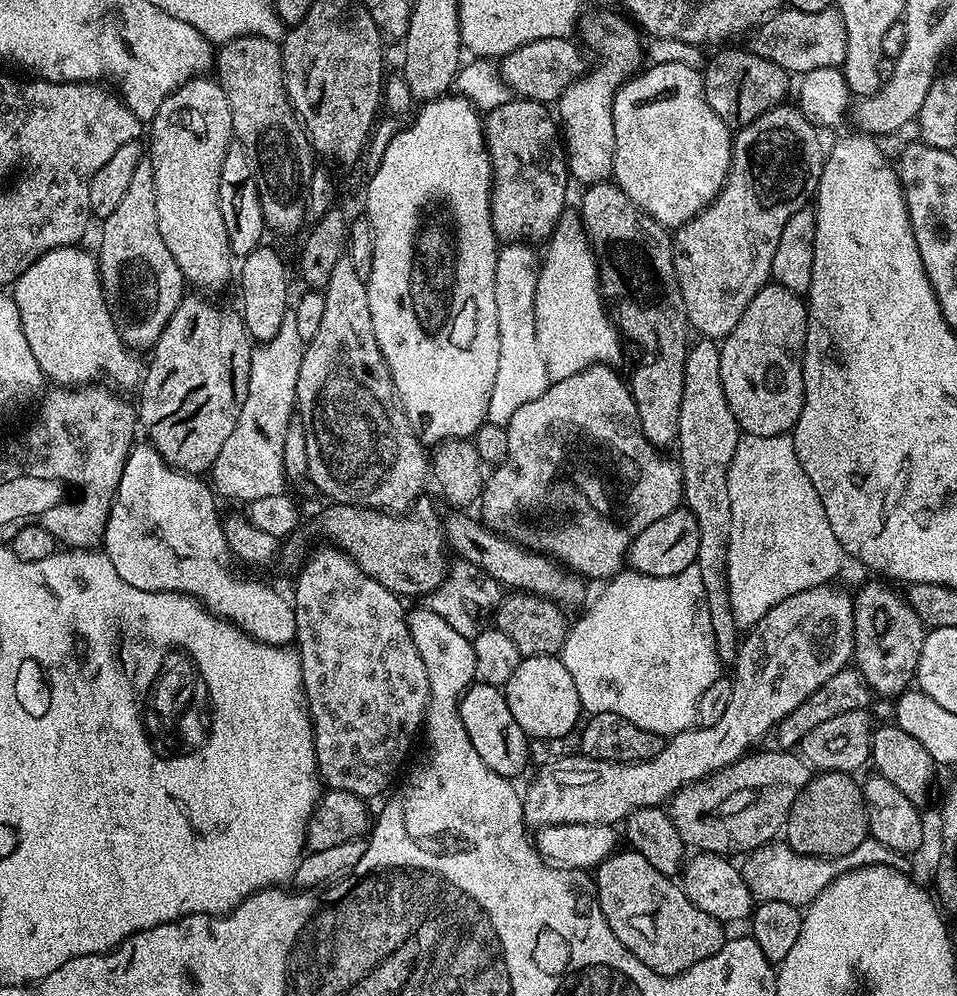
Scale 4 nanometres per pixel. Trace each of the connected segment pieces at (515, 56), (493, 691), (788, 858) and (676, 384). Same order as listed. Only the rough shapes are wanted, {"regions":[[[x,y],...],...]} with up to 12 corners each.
{"regions":[[[571,39],[520,45],[498,71],[517,97],[551,105],[585,75]],[[469,684],[459,716],[478,758],[505,778],[529,737],[497,685]],[[867,838],[834,859],[784,842],[749,853],[741,876],[755,899],[807,907],[844,873],[899,867],[901,855]],[[615,183],[578,211],[642,434],[676,444],[690,325],[669,229]]]}

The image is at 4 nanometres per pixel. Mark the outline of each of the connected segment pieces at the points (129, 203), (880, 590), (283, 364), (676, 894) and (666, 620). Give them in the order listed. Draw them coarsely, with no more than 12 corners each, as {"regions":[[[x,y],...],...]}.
{"regions":[[[151,159],[103,220],[98,263],[125,344],[155,345],[186,295],[158,234]],[[880,578],[854,592],[854,664],[892,698],[916,679],[926,629]],[[289,310],[253,351],[234,434],[210,469],[223,499],[285,491],[305,343]],[[642,854],[594,869],[614,938],[677,976],[726,939]],[[695,563],[621,570],[558,653],[665,738],[722,671]]]}

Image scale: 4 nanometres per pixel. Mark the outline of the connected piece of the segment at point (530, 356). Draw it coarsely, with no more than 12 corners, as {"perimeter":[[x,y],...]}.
{"perimeter":[[535,247],[496,253],[498,374],[487,423],[550,383],[538,346]]}

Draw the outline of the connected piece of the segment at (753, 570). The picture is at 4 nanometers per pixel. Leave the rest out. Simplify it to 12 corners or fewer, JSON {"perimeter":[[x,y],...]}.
{"perimeter":[[741,435],[728,605],[753,628],[846,560],[791,435]]}

